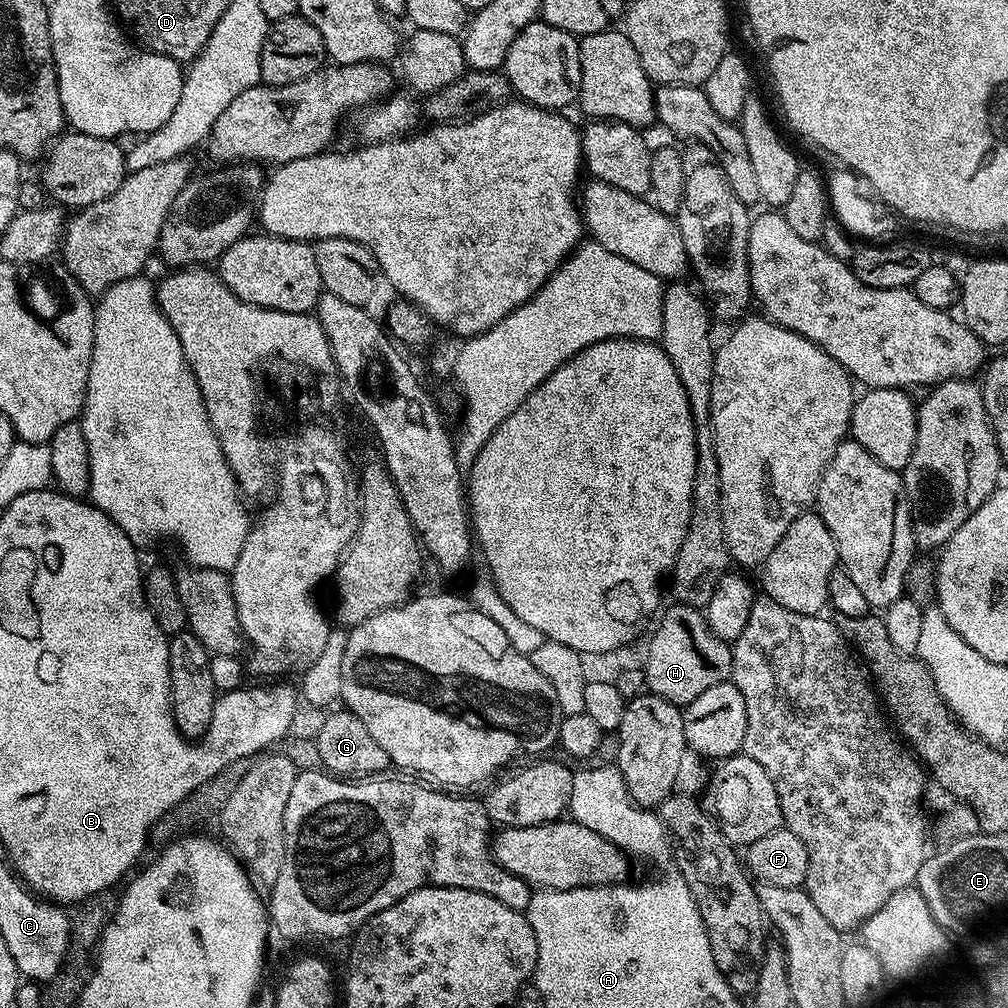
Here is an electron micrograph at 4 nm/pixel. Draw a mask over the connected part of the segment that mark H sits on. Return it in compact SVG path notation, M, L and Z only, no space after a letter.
M672 602L672 605L666 608L663 609L664 617L661 618L660 625L657 626L656 633L648 644L648 657L642 661L644 682L651 695L666 698L677 706L687 706L690 702L694 702L694 698L698 698L698 694L710 690L710 686L723 684L731 677L732 644L718 638L714 630L710 630L708 619L701 609L691 608L689 604L679 602Z

